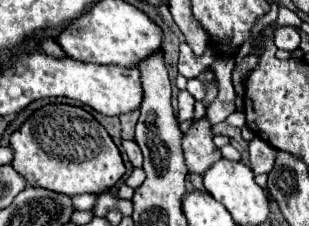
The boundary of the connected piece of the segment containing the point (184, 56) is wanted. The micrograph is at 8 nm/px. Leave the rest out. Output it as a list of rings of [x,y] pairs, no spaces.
[[[186,42],[180,44],[180,60],[178,60],[178,72],[186,78],[196,78],[204,68],[208,68],[216,59],[214,48],[210,47],[202,58],[196,58]]]

